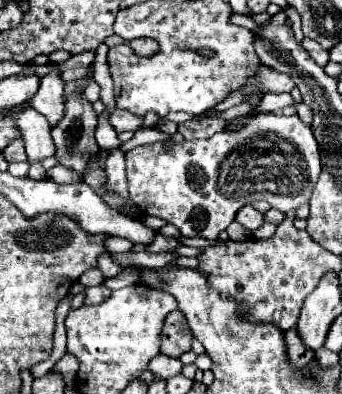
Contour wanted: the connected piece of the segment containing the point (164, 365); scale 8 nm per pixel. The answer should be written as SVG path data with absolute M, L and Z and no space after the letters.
M159 354L155 356L151 362L149 362L149 370L159 376L159 378L169 378L169 376L177 376L181 374L183 370L183 362L179 358L169 358L165 354Z

